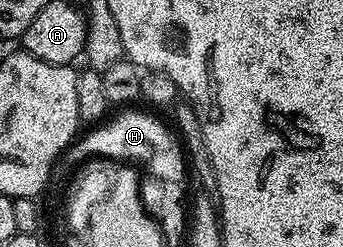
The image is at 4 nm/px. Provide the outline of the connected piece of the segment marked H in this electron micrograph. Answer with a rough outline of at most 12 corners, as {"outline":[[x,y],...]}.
{"outline":[[128,107],[90,128],[54,164],[65,179],[91,157],[184,182],[178,134]]}

